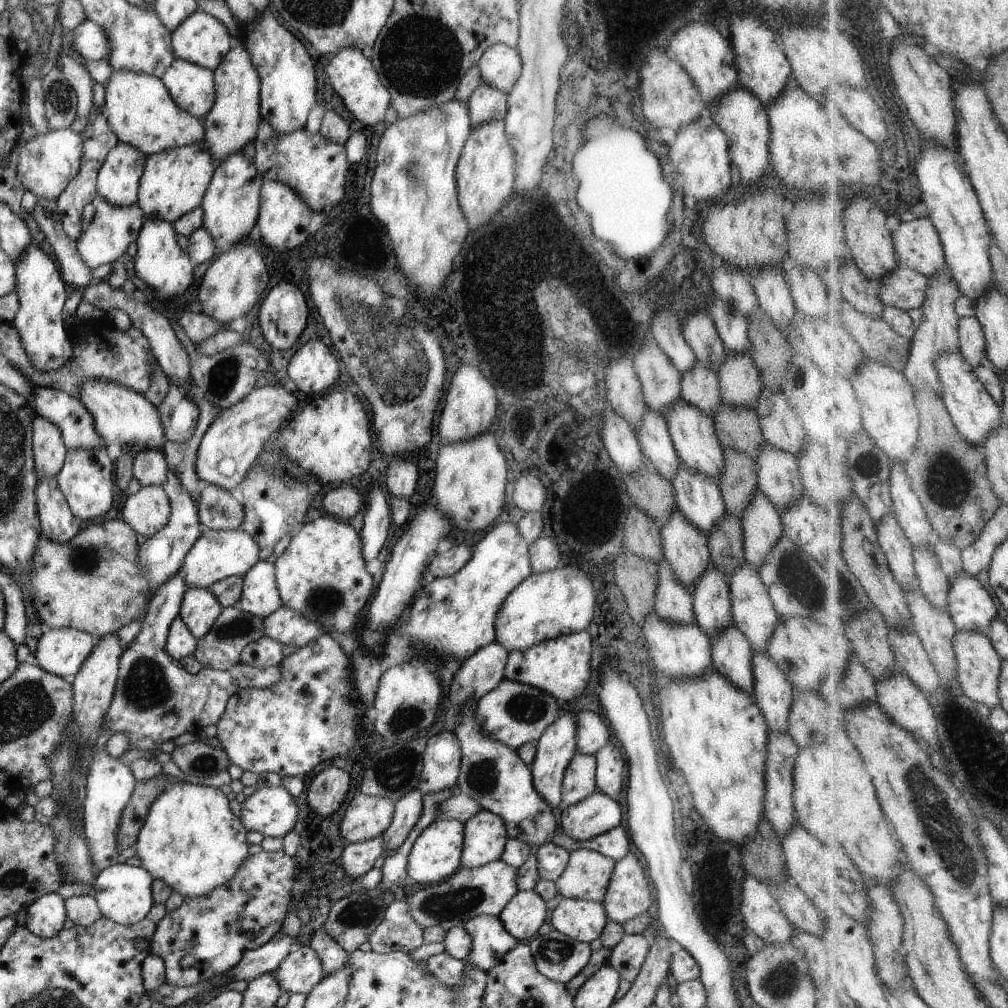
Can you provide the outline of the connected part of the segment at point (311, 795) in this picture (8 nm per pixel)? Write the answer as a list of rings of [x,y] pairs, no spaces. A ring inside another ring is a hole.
[[[325,768],[320,771],[307,788],[307,804],[319,816],[329,816],[345,800],[349,790],[349,774],[337,768]]]

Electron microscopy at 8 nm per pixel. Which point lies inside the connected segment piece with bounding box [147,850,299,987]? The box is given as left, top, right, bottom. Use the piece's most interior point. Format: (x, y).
(203, 938)

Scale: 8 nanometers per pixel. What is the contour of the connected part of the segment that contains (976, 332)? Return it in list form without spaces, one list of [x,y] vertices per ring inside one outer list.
[[[976,316],[959,319],[960,351],[976,369],[988,363],[987,342],[983,325]]]

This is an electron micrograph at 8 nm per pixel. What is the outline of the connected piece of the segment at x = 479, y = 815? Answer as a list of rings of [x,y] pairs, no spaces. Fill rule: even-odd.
[[[479,809],[464,822],[461,866],[472,869],[499,859],[507,839],[501,817]]]

